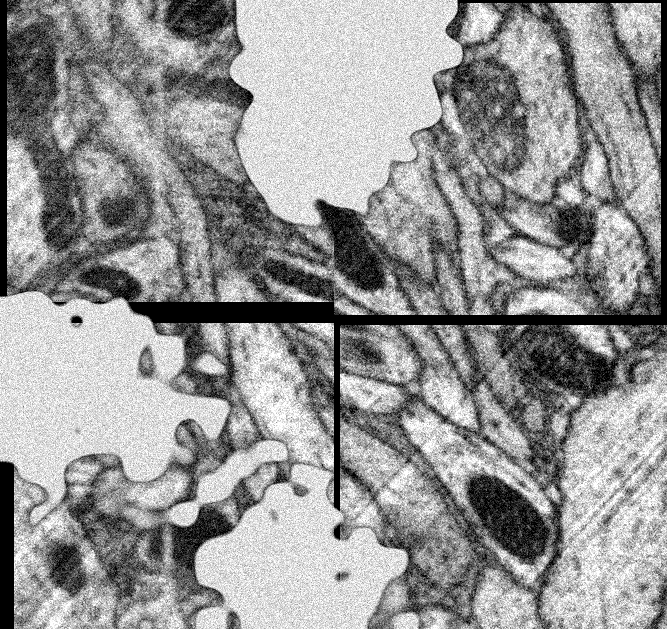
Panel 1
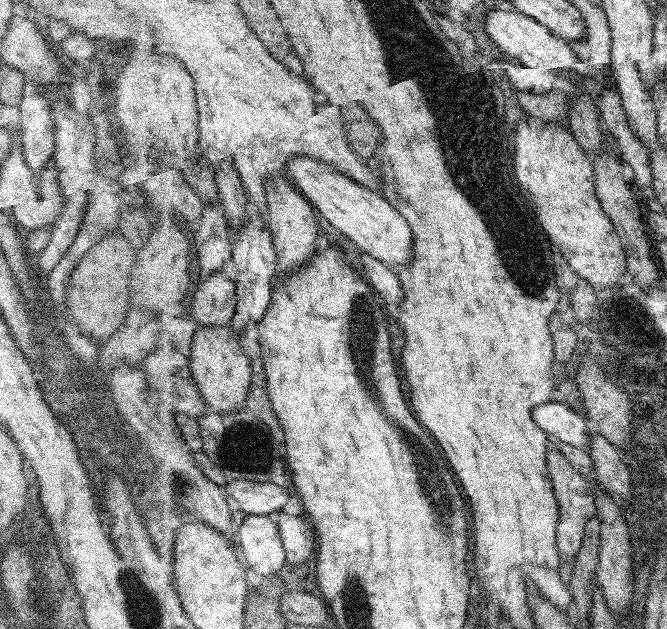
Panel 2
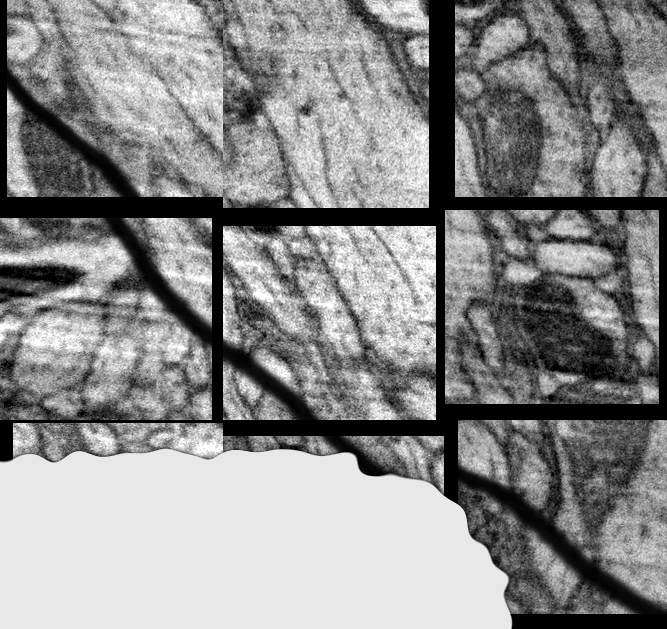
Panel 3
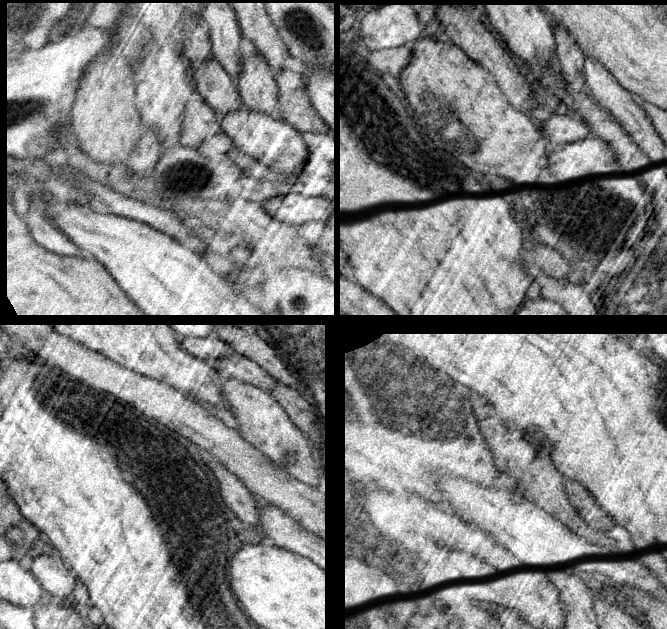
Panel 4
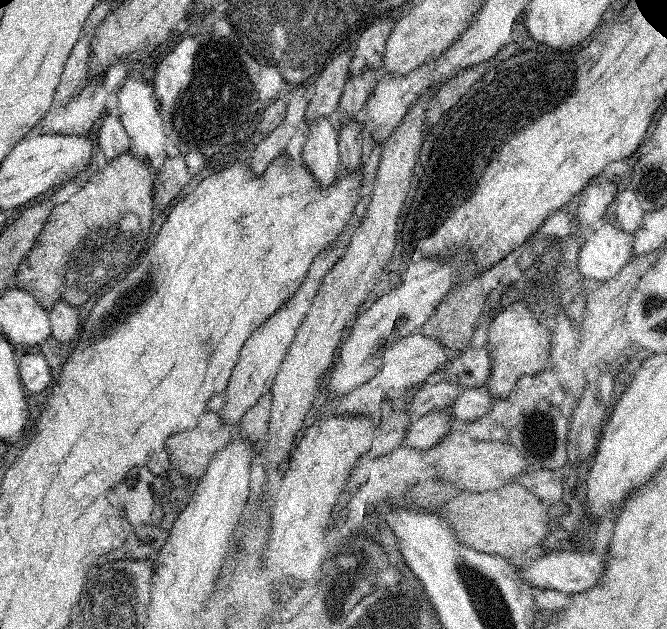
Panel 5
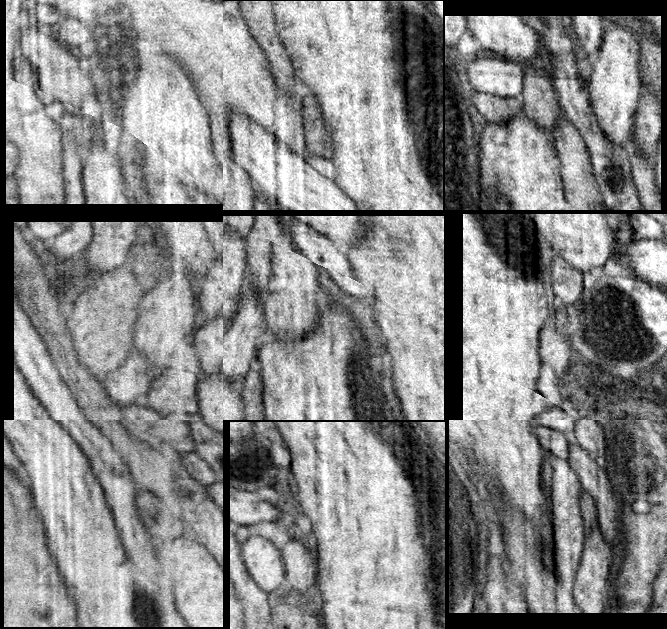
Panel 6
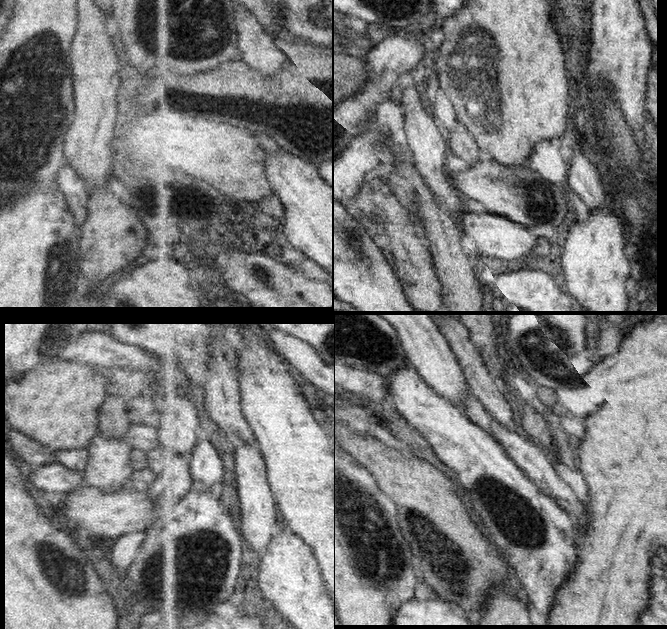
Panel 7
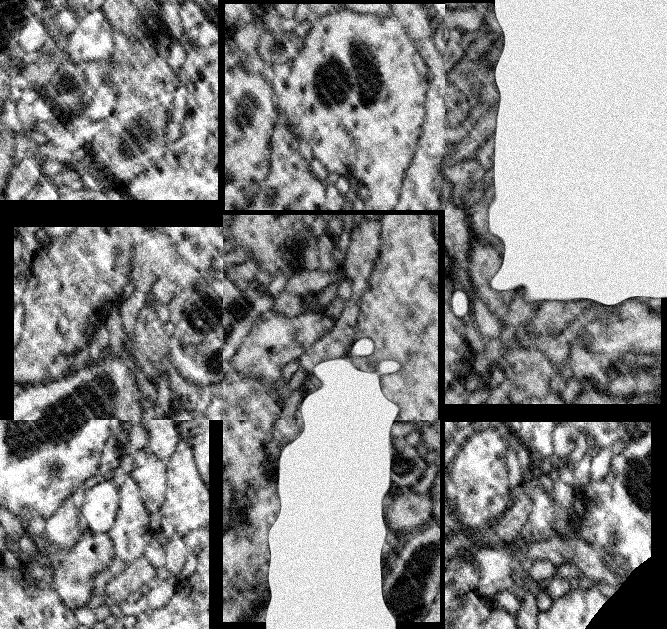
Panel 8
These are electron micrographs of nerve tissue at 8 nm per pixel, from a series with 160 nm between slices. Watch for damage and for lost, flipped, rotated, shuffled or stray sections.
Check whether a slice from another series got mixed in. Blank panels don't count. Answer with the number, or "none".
8

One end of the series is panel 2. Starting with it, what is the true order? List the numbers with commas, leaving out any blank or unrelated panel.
2, 6, 4, 5, 3, 1, 7

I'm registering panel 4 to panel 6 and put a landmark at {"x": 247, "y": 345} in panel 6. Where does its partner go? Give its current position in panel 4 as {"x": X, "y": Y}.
{"x": 260, "y": 48}

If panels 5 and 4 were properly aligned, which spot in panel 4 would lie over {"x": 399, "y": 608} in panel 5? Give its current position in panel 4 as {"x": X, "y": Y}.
{"x": 28, "y": 17}

